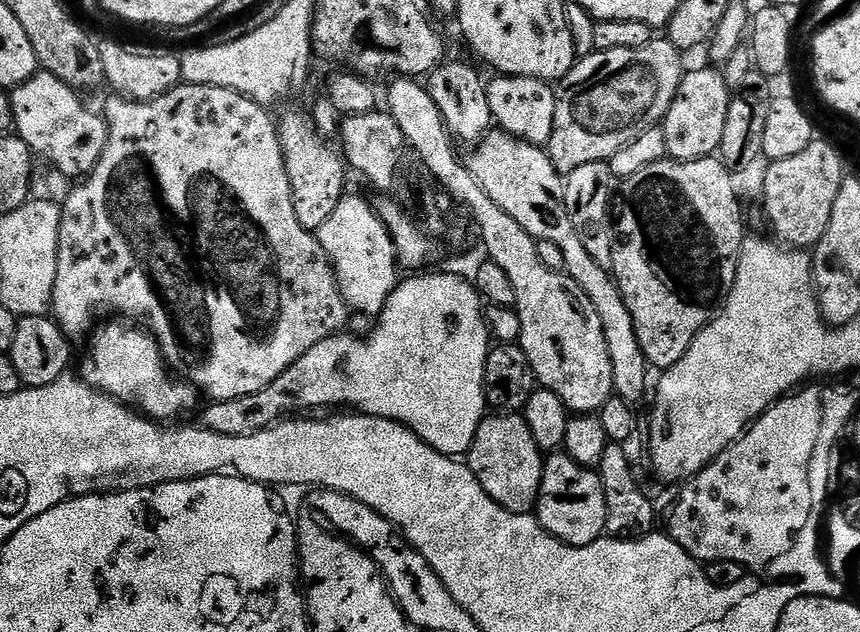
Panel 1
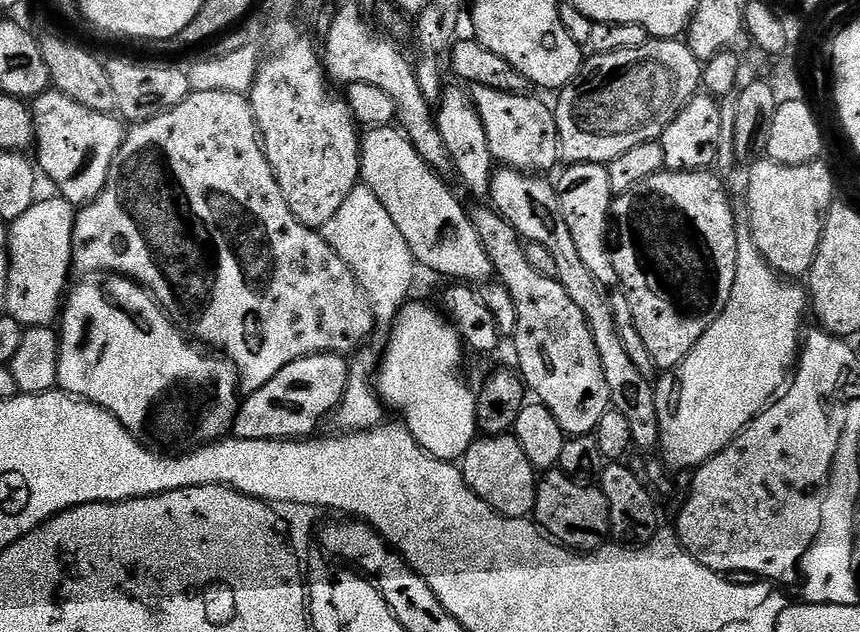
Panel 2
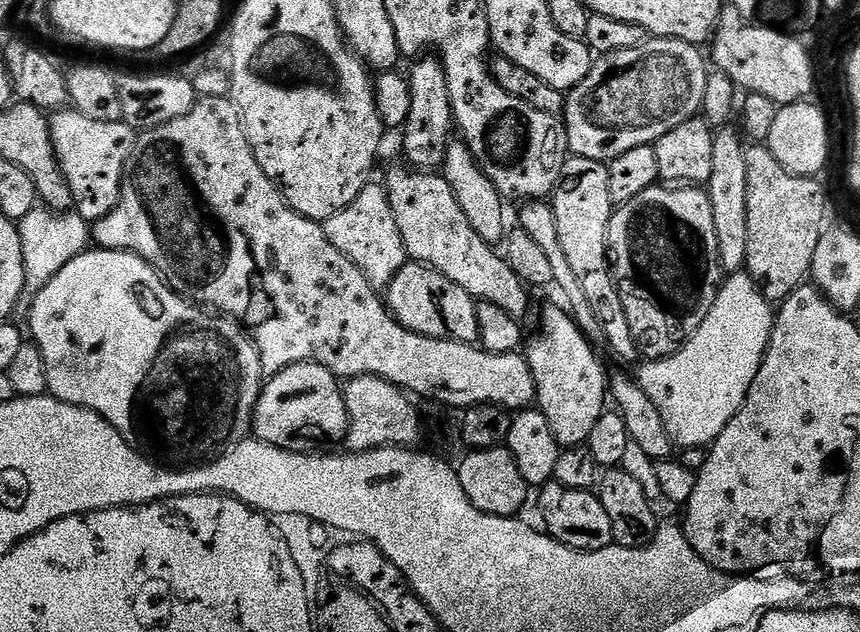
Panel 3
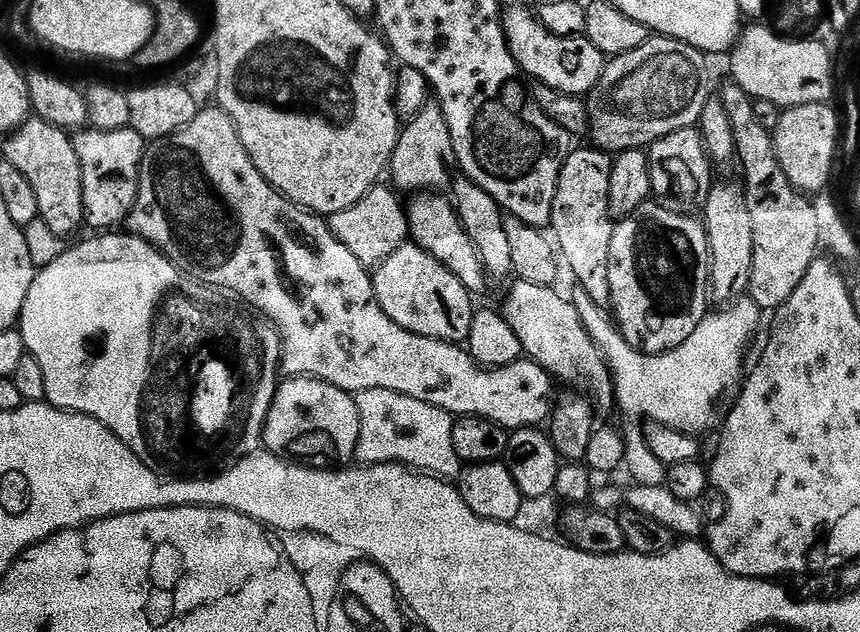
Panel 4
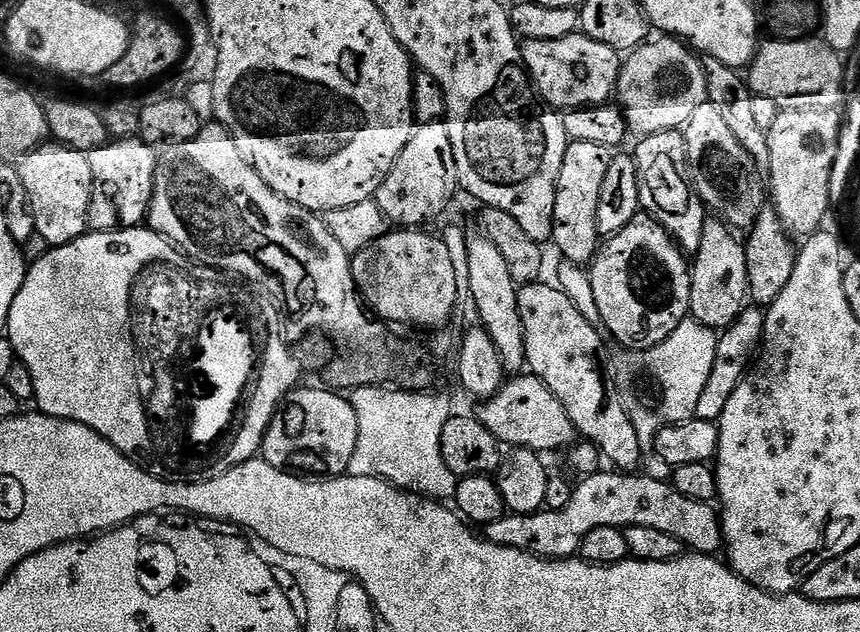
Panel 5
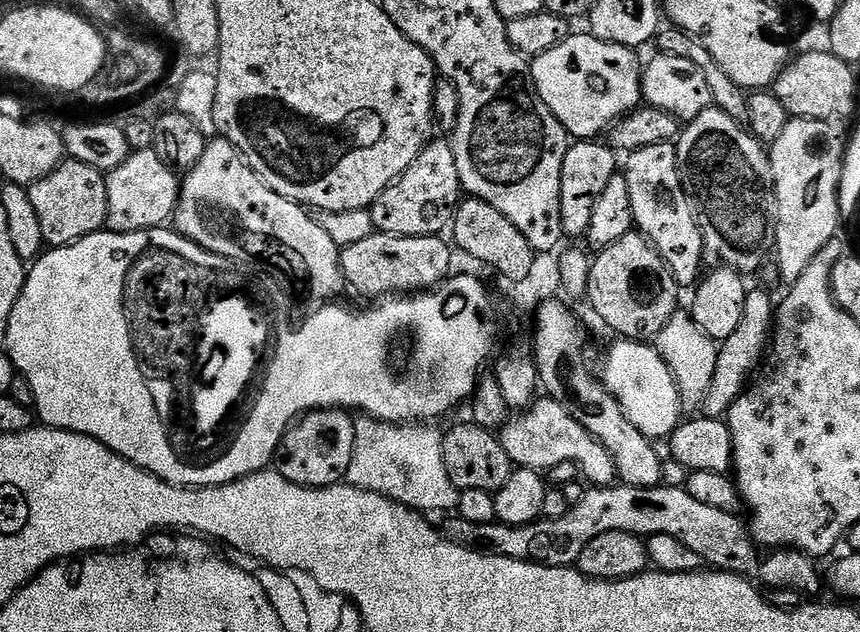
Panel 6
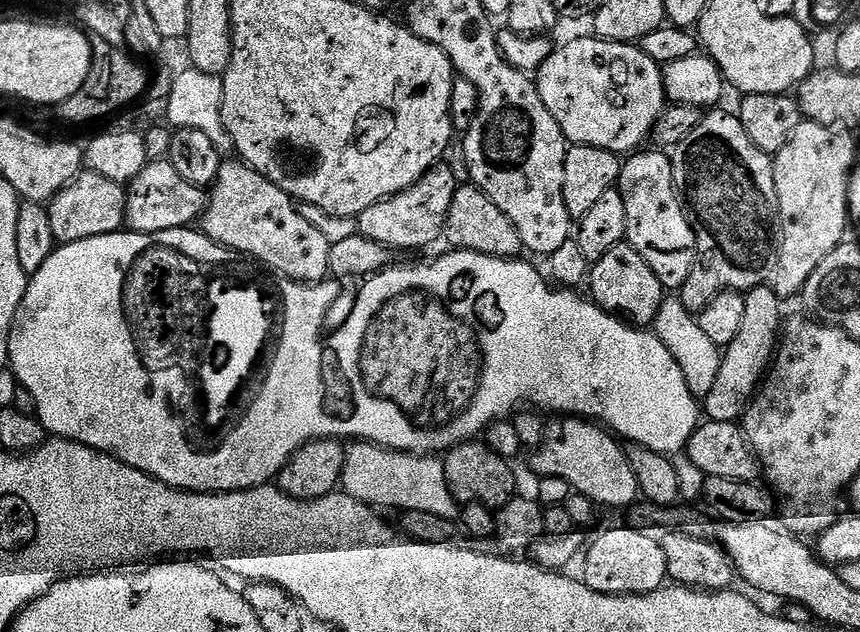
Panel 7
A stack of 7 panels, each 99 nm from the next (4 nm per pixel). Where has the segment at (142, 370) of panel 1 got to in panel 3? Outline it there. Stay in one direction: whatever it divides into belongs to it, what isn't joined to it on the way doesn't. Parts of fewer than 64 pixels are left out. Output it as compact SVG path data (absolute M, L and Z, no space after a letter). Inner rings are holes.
M85 250L70 262L66 262L66 266L62 266L62 270L58 270L58 274L54 274L50 283L42 291L35 293L33 299L36 301L32 304L33 337L31 339L40 349L45 362L47 391L64 404L89 408L91 412L110 422L110 426L114 426L118 434L122 434L122 438L126 438L128 445L135 448L137 452L172 470L188 470L193 465L207 465L213 458L221 455L220 444L226 443L227 440L232 446L241 443L251 433L252 416L256 409L257 398L260 397L260 390L264 385L264 375L260 352L240 320L234 318L235 313L232 312L229 317L217 312L208 313L205 309L182 299L161 280L158 273L141 256L136 256L132 252L92 251Z

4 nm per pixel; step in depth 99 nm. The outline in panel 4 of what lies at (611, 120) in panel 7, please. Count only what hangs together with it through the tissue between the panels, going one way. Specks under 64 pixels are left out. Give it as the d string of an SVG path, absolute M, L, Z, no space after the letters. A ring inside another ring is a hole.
M512 8L503 13L504 37L521 73L537 84L545 84L564 96L587 97L604 73L606 57L587 38L565 38L550 34L531 11Z

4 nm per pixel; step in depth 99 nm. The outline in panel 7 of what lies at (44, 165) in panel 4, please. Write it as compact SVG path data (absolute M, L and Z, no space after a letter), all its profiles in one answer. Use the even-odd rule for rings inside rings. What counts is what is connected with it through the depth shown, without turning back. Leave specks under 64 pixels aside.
M87 170L71 180L54 199L47 201L46 207L50 218L50 230L54 230L57 245L63 246L82 242L86 238L98 238L114 234L125 227L124 197L125 185L110 182L102 174Z

